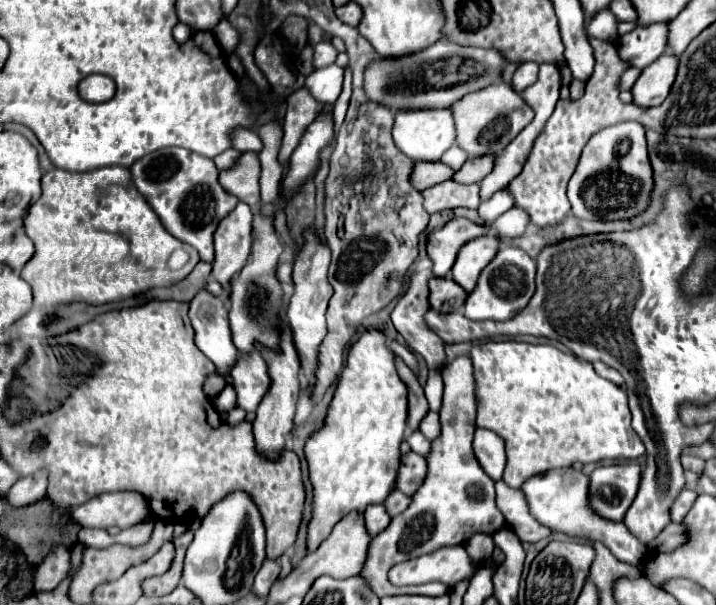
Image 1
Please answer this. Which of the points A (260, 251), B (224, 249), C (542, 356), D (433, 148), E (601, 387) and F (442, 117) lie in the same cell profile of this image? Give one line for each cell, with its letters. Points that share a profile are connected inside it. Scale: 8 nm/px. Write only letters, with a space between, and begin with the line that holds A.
A
B
C E
D F

